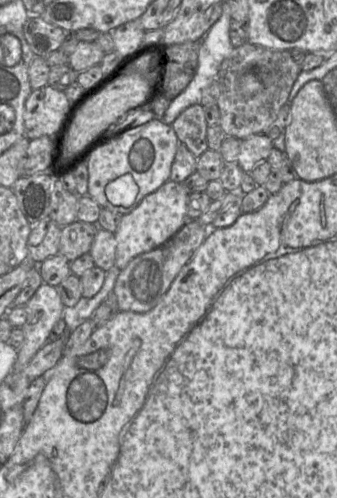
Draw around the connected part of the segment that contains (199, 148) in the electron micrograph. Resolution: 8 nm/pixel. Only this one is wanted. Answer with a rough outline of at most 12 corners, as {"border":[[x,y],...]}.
{"border":[[204,106],[172,123],[180,143],[199,158],[208,150]]}

